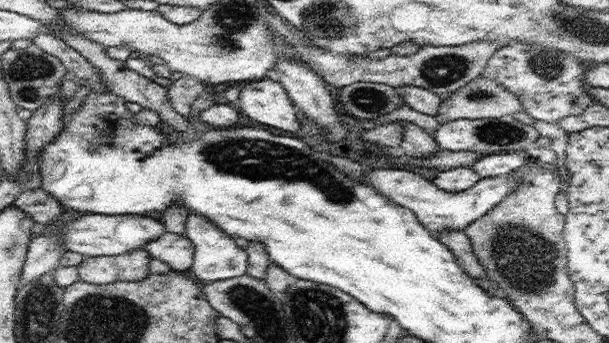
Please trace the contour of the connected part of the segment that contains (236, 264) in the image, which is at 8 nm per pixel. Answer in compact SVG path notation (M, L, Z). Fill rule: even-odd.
M189 212L186 220L186 237L194 246L193 264L189 273L200 283L230 279L247 273L247 253L236 245L233 237L226 235L210 219L196 212Z

